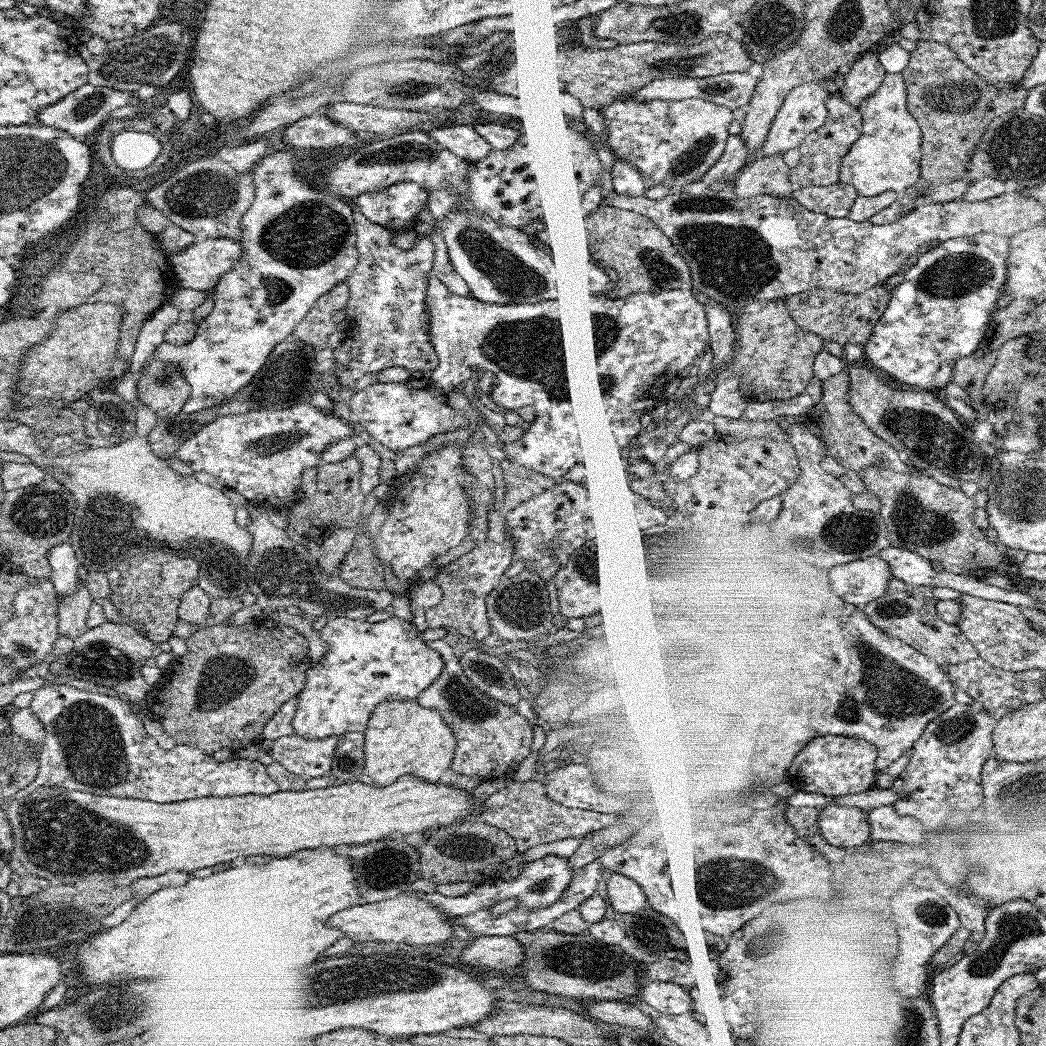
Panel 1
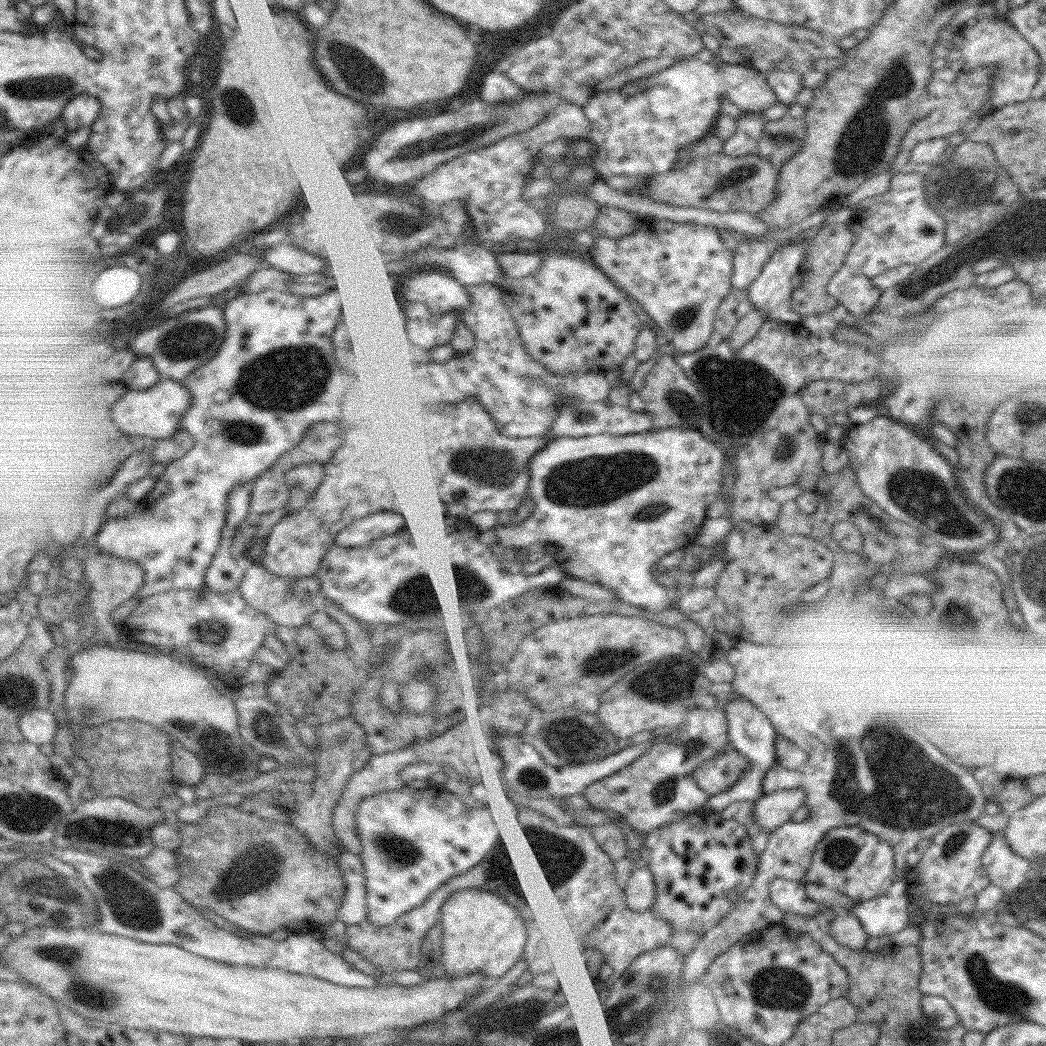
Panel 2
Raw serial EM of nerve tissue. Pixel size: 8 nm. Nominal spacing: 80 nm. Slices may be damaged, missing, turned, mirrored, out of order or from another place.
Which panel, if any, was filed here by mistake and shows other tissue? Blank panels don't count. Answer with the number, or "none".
none

